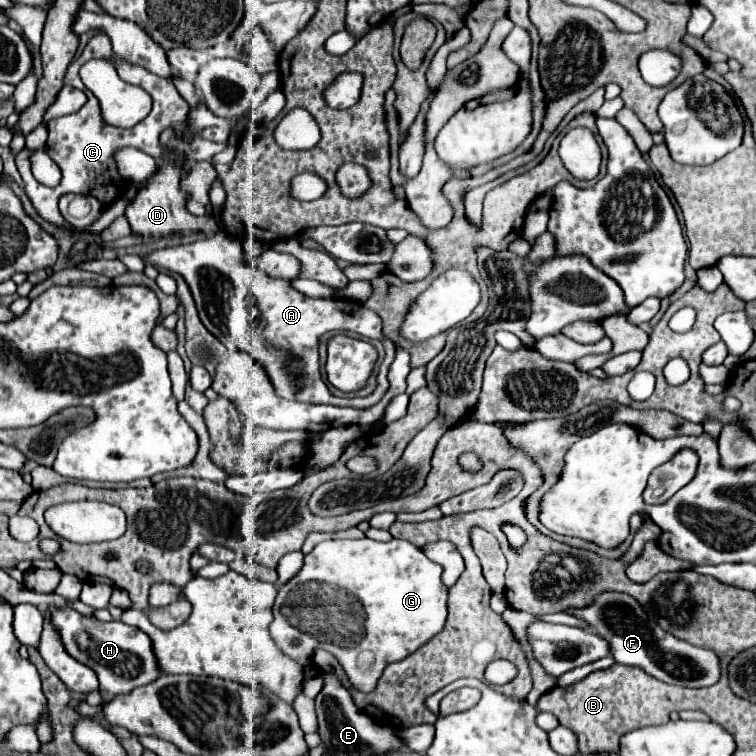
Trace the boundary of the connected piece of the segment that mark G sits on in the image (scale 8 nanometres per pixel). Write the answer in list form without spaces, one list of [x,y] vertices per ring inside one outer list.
[[[328,539],[328,541],[322,541],[318,543],[306,557],[304,557],[304,567],[300,569],[300,573],[296,577],[292,577],[286,585],[282,585],[278,589],[278,597],[276,597],[276,603],[274,603],[274,621],[270,625],[270,633],[276,641],[276,645],[294,661],[298,661],[300,665],[304,663],[310,663],[310,657],[312,657],[312,651],[314,649],[324,649],[328,653],[332,653],[340,665],[344,667],[348,679],[352,681],[352,685],[364,693],[372,691],[380,679],[380,673],[384,671],[384,667],[388,663],[394,663],[394,661],[402,661],[404,657],[408,657],[410,653],[414,653],[416,649],[420,649],[424,643],[428,643],[434,635],[438,635],[442,629],[444,629],[444,623],[446,623],[446,615],[448,615],[448,609],[446,609],[446,603],[448,603],[448,587],[442,583],[442,569],[440,565],[436,565],[434,561],[430,561],[422,549],[418,549],[416,545],[412,545],[410,541],[404,541],[404,539],[392,539],[388,543],[380,543],[380,541],[374,541],[374,539]]]

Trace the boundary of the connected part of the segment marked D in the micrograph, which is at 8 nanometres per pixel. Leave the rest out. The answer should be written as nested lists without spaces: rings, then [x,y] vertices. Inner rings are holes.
[[[158,163],[160,171],[148,181],[146,189],[142,189],[136,199],[126,209],[126,219],[132,227],[132,233],[142,237],[170,237],[184,233],[220,233],[224,227],[216,217],[194,217],[184,209],[186,193],[180,189],[180,179],[188,167],[180,167],[176,163]]]

